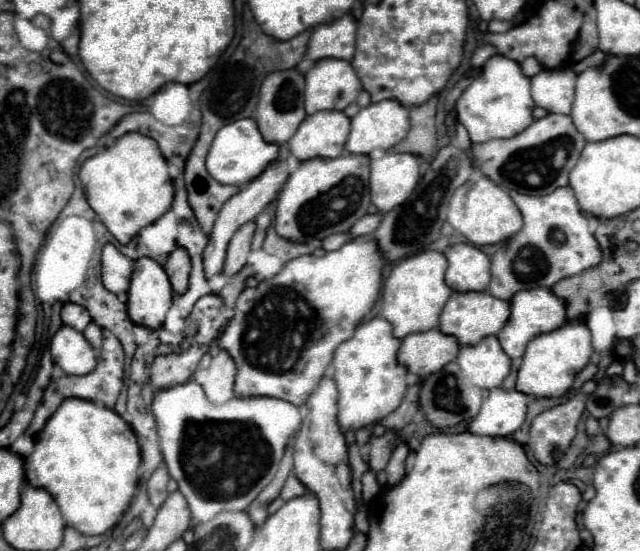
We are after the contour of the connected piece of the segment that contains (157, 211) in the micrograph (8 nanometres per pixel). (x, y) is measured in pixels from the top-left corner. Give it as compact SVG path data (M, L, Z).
M126 134L118 138L114 146L88 158L82 164L78 178L90 208L122 246L126 246L144 226L166 214L174 196L164 156L152 138L142 134Z

